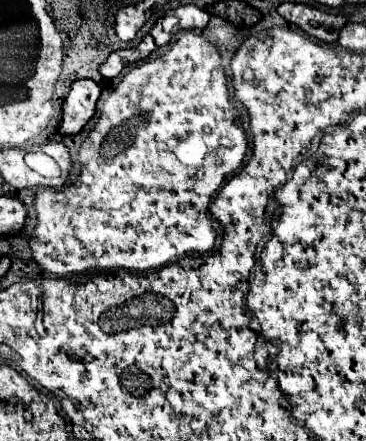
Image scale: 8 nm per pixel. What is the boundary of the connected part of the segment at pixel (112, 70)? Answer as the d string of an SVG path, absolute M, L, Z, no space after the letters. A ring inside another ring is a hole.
M114 52L114 54L110 54L108 56L108 60L100 66L100 74L104 76L104 78L114 78L114 76L118 76L122 70L126 68L126 62L124 62L124 58L120 56L120 52Z

